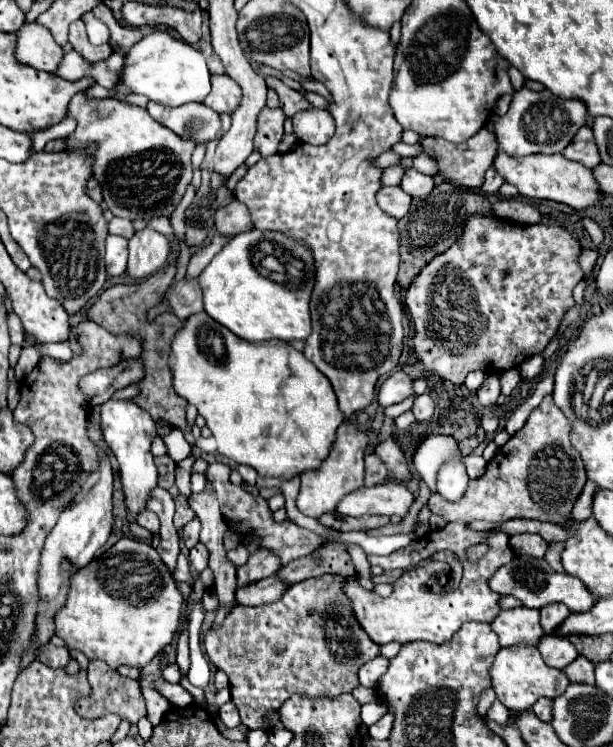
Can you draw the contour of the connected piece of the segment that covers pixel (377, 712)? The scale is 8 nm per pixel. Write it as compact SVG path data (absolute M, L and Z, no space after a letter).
M370 702L362 706L362 722L366 726L372 726L374 722L378 722L388 710L384 708L384 702Z

